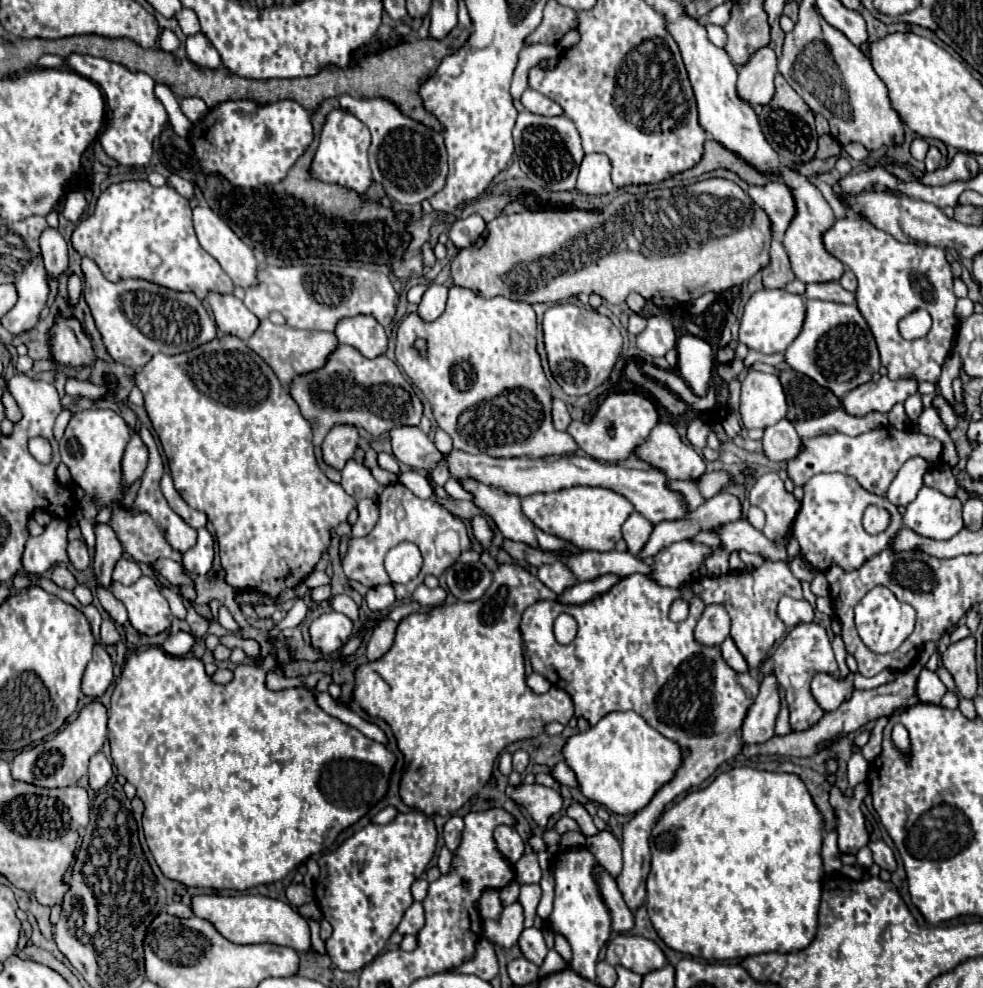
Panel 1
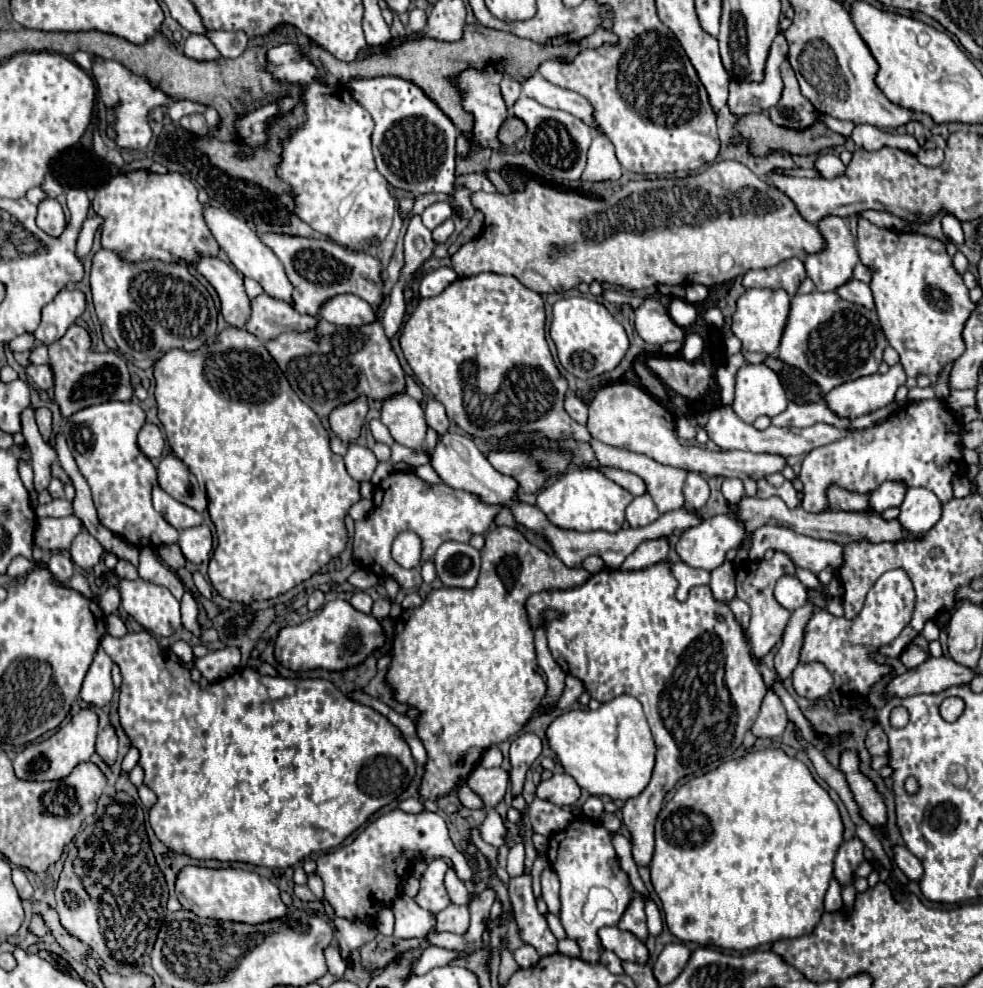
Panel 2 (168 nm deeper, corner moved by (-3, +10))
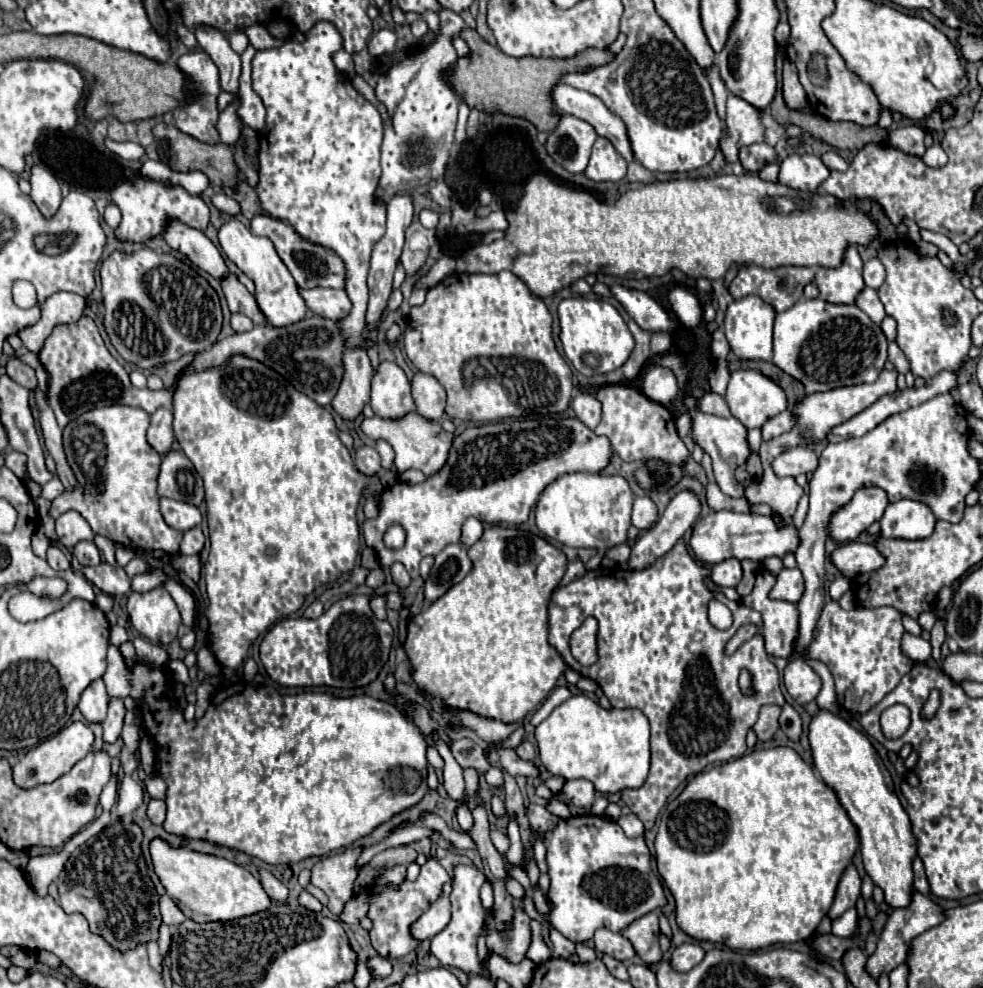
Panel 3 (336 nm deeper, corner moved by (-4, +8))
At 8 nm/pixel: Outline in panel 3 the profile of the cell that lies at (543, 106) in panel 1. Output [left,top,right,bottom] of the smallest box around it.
[550,84,634,162]

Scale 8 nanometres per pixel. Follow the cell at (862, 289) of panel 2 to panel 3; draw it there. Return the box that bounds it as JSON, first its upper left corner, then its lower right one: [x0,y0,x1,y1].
[856,288,886,324]

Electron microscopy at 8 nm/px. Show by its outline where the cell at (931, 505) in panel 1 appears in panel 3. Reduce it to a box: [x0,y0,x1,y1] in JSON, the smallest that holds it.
[882,500,936,540]

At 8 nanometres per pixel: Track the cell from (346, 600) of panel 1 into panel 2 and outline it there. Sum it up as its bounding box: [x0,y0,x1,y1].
[349,592,373,614]

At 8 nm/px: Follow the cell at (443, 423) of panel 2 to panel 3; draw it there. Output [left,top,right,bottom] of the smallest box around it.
[412,374,446,420]

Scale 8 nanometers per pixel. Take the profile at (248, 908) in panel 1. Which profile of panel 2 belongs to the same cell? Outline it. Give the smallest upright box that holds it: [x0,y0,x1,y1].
[175,866,287,924]

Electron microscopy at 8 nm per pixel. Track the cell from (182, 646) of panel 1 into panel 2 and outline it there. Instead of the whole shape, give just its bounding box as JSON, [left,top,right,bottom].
[171,642,193,662]

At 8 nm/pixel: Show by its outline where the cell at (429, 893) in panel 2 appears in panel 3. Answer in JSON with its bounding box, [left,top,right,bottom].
[368,858,450,958]

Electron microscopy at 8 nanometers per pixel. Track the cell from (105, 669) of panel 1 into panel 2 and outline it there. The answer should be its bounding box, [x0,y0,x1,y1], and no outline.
[81,648,115,706]

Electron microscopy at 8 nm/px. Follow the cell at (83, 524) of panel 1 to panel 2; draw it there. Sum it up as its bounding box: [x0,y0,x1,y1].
[99,588,121,614]

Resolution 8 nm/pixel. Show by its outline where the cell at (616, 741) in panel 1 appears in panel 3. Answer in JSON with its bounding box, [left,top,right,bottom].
[536,694,650,794]

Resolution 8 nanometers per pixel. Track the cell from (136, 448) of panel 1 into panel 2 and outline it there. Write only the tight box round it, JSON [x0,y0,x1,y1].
[139,424,165,458]

